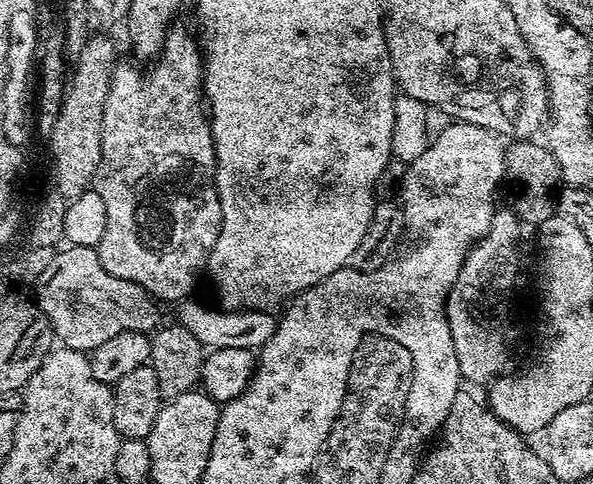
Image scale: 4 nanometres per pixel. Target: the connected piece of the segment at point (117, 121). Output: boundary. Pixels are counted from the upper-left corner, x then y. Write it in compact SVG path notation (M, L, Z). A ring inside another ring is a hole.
M171 29L154 65L151 71L142 72L118 61L111 73L103 111L102 156L92 184L104 201L108 225L96 250L100 265L112 277L140 285L155 300L182 301L195 294L194 286L207 270L220 233L222 210L214 180L218 162L204 106L204 55L199 40L186 31Z

